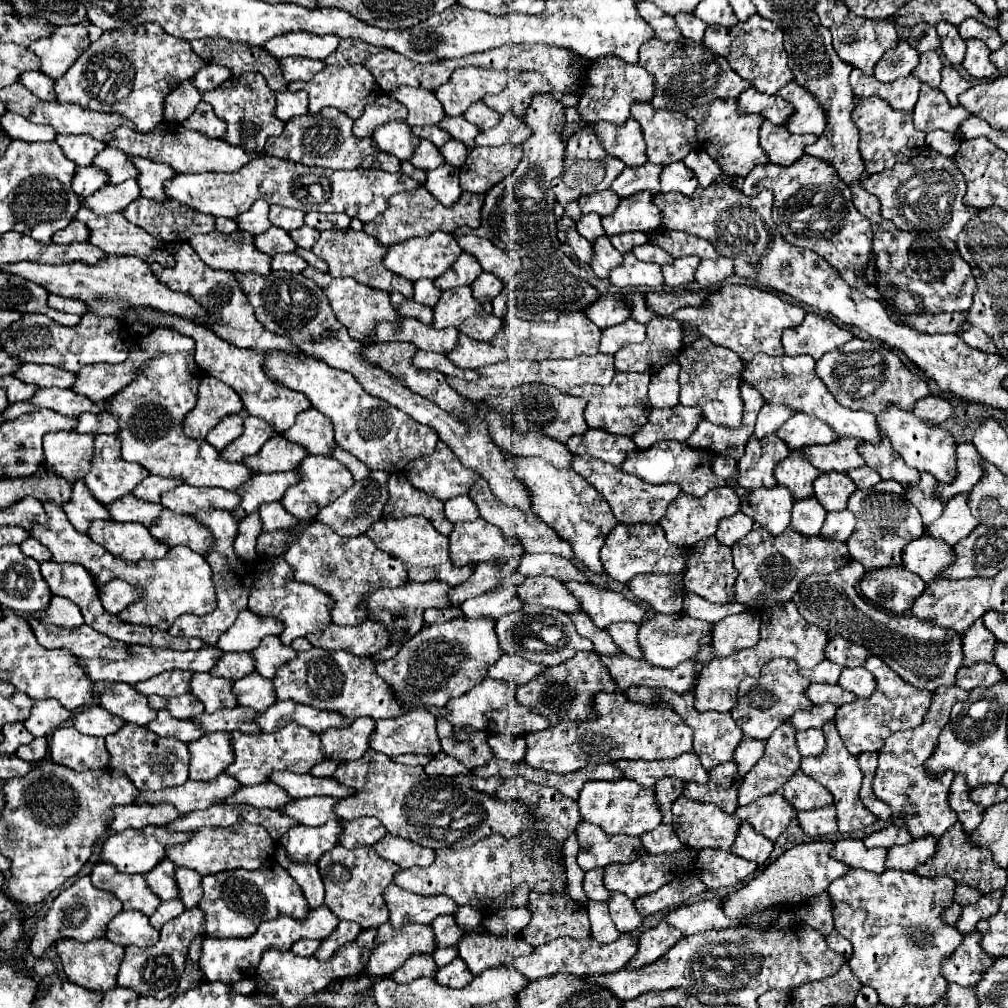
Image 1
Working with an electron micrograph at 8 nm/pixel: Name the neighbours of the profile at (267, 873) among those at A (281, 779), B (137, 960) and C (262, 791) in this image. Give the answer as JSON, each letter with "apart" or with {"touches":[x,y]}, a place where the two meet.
{"A":"apart","B":{"touches":[203,919]},"C":"apart"}

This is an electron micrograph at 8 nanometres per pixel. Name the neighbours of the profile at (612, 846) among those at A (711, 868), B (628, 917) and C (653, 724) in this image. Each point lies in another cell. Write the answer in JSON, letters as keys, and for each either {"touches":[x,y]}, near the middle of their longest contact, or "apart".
{"A":"apart","B":"apart","C":"apart"}

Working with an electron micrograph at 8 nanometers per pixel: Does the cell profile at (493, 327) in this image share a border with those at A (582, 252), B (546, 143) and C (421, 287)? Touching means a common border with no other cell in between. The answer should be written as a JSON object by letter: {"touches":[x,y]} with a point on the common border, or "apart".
{"A":"apart","B":{"touches":[498,316]},"C":{"touches":[438,299]}}

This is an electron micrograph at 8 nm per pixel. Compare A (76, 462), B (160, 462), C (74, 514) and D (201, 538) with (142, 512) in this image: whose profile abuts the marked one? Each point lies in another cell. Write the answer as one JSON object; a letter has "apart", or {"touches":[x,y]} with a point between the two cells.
{"A":"apart","B":"apart","C":{"touches":[107,511]},"D":{"touches":[157,518]}}

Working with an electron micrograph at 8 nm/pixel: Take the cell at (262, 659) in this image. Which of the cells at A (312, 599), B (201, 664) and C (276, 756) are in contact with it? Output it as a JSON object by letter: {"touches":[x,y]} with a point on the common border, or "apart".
{"A":{"touches":[282,641]},"B":"apart","C":"apart"}

